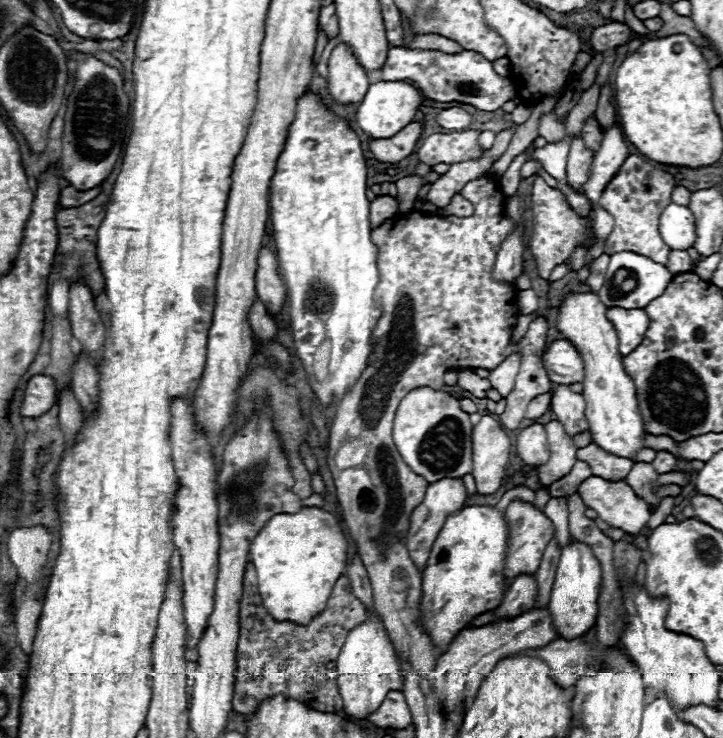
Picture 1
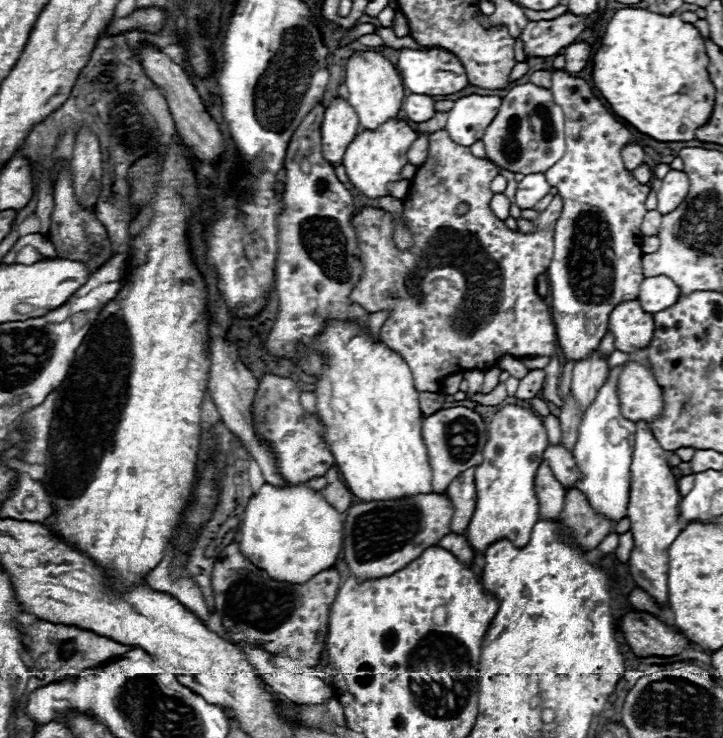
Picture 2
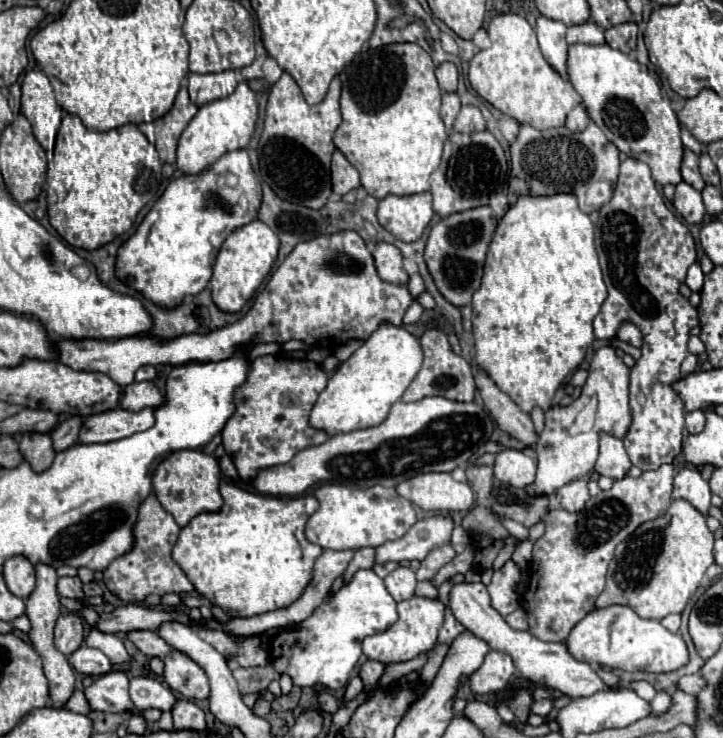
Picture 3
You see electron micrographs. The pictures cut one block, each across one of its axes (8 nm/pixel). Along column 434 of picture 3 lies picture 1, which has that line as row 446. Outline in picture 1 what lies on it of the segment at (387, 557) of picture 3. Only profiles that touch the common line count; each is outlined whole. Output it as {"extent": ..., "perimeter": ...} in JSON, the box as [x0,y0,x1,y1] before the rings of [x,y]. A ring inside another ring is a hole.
{"extent":[516,424,548,466],"perimeter":[[[530,424],[520,430],[516,438],[516,452],[524,460],[524,464],[540,466],[548,460],[548,438],[544,424]]]}

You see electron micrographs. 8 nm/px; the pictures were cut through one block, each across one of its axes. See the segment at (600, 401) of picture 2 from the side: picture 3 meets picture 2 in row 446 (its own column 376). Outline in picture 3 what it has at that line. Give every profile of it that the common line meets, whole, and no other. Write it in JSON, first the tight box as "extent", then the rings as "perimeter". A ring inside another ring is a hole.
{"extent":[270,570,398,690],"perimeter":[[[358,570],[346,586],[304,622],[300,630],[278,634],[270,644],[270,662],[280,674],[290,674],[292,682],[300,688],[326,686],[330,690],[344,688],[356,662],[362,656],[362,640],[368,634],[378,634],[398,620],[396,600],[384,586],[384,580],[374,570]]]}

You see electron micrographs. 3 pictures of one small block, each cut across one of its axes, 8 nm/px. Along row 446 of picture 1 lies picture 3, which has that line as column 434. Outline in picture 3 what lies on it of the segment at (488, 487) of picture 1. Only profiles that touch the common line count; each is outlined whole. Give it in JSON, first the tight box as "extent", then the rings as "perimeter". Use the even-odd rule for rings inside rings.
{"extent":[396,472,474,510],"perimeter":[[[450,472],[416,474],[396,486],[396,492],[422,510],[470,510],[474,492],[468,484],[456,482]]]}

